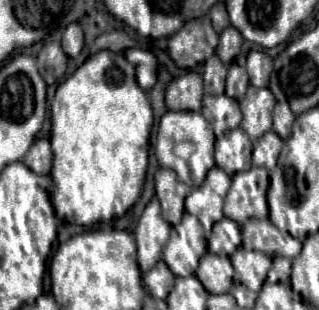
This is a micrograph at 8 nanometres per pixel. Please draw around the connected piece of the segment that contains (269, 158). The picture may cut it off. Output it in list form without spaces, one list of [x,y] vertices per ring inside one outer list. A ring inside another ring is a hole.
[[[266,132],[256,144],[254,144],[254,166],[262,166],[262,168],[268,168],[272,170],[276,166],[276,160],[278,160],[278,154],[280,154],[280,148],[282,148],[282,140],[276,132]]]

